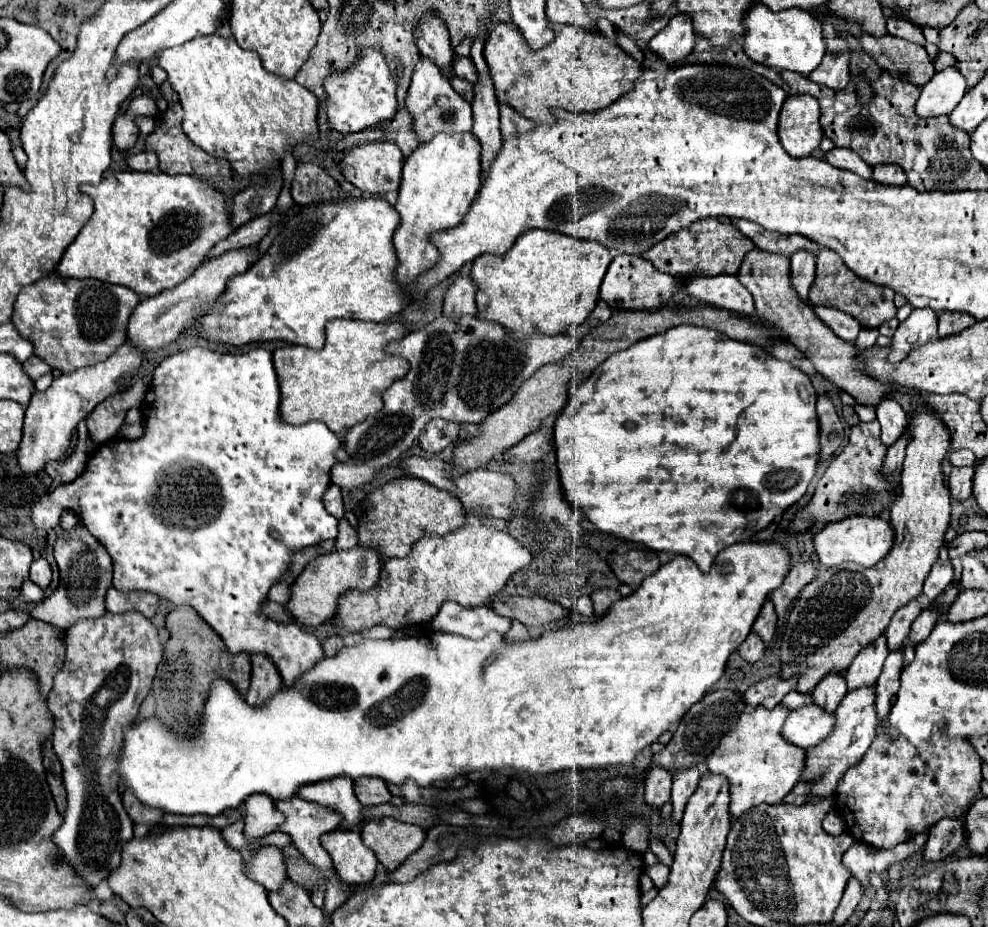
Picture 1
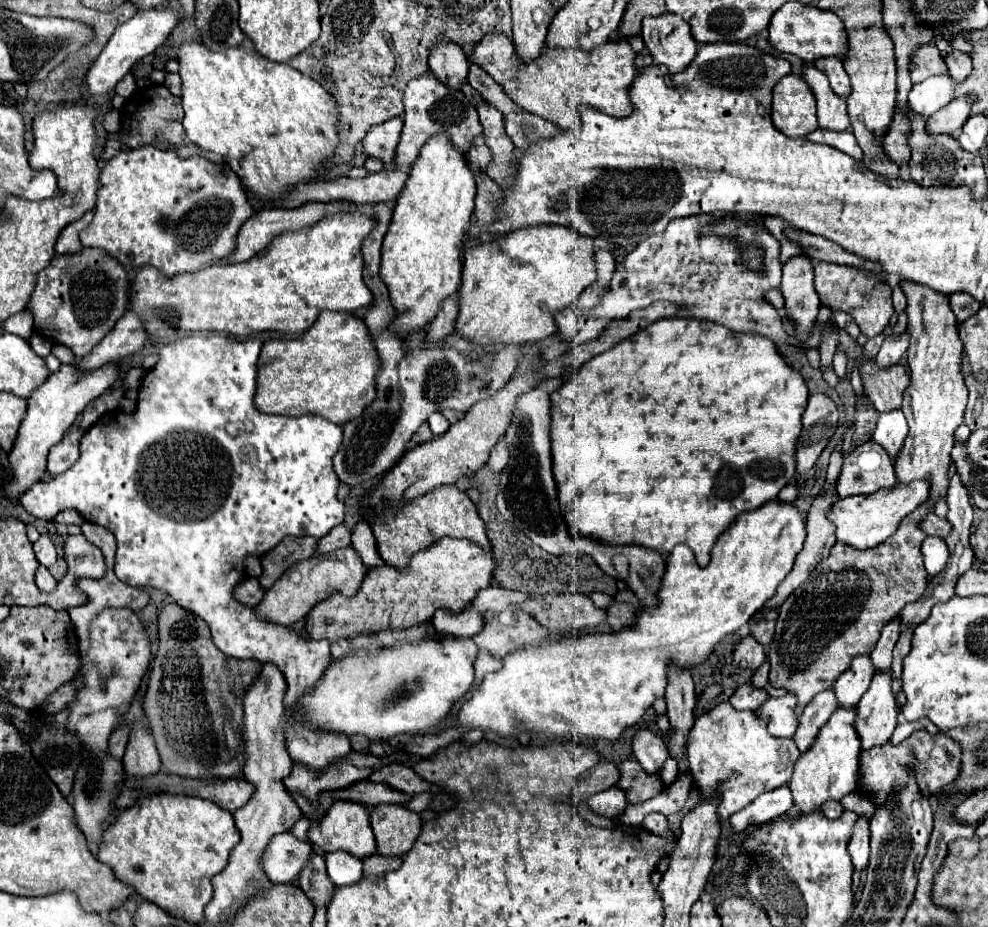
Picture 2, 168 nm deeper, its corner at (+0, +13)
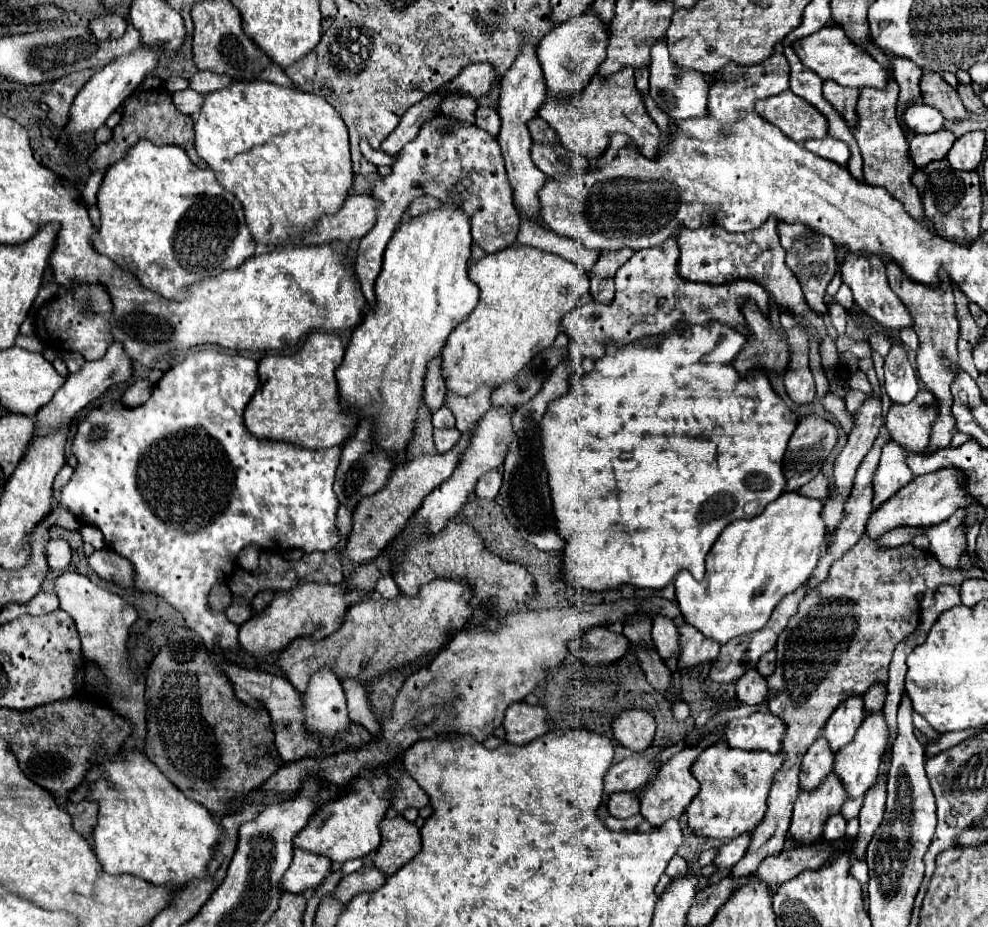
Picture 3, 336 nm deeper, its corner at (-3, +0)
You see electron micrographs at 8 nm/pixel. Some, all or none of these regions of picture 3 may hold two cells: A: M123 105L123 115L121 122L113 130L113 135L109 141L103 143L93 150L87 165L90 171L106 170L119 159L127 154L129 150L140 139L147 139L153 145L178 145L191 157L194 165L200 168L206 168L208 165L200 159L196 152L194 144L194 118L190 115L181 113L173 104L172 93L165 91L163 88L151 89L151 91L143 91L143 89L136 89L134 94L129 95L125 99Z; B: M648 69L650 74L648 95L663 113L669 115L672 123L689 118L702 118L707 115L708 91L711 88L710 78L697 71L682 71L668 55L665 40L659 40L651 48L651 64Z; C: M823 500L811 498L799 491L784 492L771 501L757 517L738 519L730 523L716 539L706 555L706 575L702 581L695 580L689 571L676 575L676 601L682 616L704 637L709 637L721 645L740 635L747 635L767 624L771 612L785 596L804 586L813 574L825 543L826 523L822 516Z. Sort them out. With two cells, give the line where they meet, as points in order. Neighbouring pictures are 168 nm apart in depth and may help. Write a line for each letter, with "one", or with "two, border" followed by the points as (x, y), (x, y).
A: one
B: one
C: one

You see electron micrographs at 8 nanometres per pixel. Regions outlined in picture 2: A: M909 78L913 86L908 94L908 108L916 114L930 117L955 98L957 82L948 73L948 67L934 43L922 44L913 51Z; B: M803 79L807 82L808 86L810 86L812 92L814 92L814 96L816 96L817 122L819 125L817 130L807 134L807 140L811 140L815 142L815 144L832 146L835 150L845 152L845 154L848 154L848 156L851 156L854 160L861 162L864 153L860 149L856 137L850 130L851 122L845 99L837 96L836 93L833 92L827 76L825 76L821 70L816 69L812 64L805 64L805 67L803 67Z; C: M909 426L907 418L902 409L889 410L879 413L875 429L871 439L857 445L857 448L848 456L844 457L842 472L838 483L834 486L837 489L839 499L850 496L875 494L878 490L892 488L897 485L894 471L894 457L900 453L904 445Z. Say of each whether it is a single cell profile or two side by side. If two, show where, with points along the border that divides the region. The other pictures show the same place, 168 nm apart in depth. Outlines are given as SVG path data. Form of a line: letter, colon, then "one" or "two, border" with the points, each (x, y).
A: two, border (947, 73), (929, 75), (922, 81), (913, 84)
B: two, border (819, 128), (833, 130), (849, 129)
C: two, border (870, 440), (879, 443), (893, 458)

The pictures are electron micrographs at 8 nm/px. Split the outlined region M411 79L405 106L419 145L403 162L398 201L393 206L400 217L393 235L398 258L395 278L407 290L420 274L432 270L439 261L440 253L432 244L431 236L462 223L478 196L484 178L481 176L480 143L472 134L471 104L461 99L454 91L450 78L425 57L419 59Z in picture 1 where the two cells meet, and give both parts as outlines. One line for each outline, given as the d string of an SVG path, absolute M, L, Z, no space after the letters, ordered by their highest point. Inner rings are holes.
M421 57L411 77L410 88L406 94L405 106L412 119L412 131L416 133L418 142L427 143L437 133L472 134L473 113L471 104L461 99L454 91L450 78L446 77L435 63Z
M437 133L431 141L419 142L403 162L398 201L393 206L400 217L393 244L398 258L396 282L405 289L410 289L420 274L432 270L439 261L440 253L432 244L431 236L460 225L476 200L484 178L480 150L480 143L473 134Z

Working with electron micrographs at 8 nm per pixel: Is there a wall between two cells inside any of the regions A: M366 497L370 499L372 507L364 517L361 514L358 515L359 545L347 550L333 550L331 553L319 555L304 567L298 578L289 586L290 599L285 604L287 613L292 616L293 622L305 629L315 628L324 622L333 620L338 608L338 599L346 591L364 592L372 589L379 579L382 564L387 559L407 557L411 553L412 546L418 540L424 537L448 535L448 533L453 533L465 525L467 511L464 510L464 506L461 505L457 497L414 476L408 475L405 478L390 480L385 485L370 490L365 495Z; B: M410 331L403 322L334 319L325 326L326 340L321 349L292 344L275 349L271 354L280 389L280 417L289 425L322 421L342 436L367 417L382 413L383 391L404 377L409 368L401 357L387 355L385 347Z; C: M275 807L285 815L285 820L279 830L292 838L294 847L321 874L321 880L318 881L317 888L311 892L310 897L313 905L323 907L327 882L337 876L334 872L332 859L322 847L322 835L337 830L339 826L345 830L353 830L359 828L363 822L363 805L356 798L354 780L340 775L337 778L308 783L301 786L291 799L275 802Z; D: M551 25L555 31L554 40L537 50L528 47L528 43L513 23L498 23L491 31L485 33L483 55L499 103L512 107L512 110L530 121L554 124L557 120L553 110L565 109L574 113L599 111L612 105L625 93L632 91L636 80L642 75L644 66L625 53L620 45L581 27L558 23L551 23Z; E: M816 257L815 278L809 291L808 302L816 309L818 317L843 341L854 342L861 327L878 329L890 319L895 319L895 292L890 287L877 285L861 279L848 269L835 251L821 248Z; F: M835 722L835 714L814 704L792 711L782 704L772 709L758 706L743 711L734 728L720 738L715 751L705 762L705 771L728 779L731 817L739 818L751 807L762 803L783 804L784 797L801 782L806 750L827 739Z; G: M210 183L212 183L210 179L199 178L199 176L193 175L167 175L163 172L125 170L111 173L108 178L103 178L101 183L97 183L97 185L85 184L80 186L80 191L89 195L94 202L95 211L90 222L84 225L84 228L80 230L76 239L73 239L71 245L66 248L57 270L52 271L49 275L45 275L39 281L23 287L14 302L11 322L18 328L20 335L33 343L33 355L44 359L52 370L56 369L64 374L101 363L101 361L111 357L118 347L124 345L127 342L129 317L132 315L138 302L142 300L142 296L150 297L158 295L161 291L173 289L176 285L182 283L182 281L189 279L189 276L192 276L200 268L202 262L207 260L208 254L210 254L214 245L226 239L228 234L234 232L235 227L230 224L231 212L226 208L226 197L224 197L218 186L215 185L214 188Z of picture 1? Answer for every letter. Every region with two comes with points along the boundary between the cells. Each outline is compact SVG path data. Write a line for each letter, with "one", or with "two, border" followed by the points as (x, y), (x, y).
A: two, border (359, 543), (361, 546), (371, 547), (382, 562)
B: one
C: two, border (297, 793), (300, 797), (314, 801), (326, 809), (335, 810), (341, 816), (341, 825)
D: one
E: two, border (816, 309), (819, 306), (831, 306), (839, 309), (851, 316), (861, 326)
F: two, border (791, 711), (780, 727), (780, 735), (805, 750)
G: two, border (57, 270), (62, 277), (91, 277), (113, 284), (121, 284), (131, 288), (141, 297)

